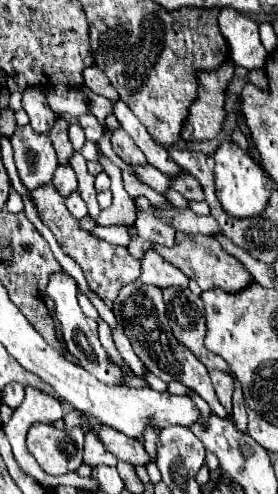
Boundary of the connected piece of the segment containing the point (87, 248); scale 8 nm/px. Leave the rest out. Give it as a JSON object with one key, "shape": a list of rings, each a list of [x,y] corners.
{"shape":[[[47,183],[47,185],[41,185],[37,187],[35,191],[29,193],[31,195],[31,201],[39,213],[39,219],[51,229],[51,233],[55,235],[57,243],[61,245],[61,249],[77,261],[77,265],[83,269],[85,273],[85,279],[87,279],[87,285],[93,293],[97,293],[99,297],[103,299],[109,299],[113,301],[117,297],[117,291],[121,287],[125,287],[127,283],[135,281],[141,273],[141,263],[139,259],[131,257],[127,247],[119,247],[119,245],[111,245],[99,237],[95,237],[91,231],[87,229],[81,229],[79,221],[67,211],[65,207],[65,201],[63,197],[59,195],[59,191],[55,189],[53,183]]]}

